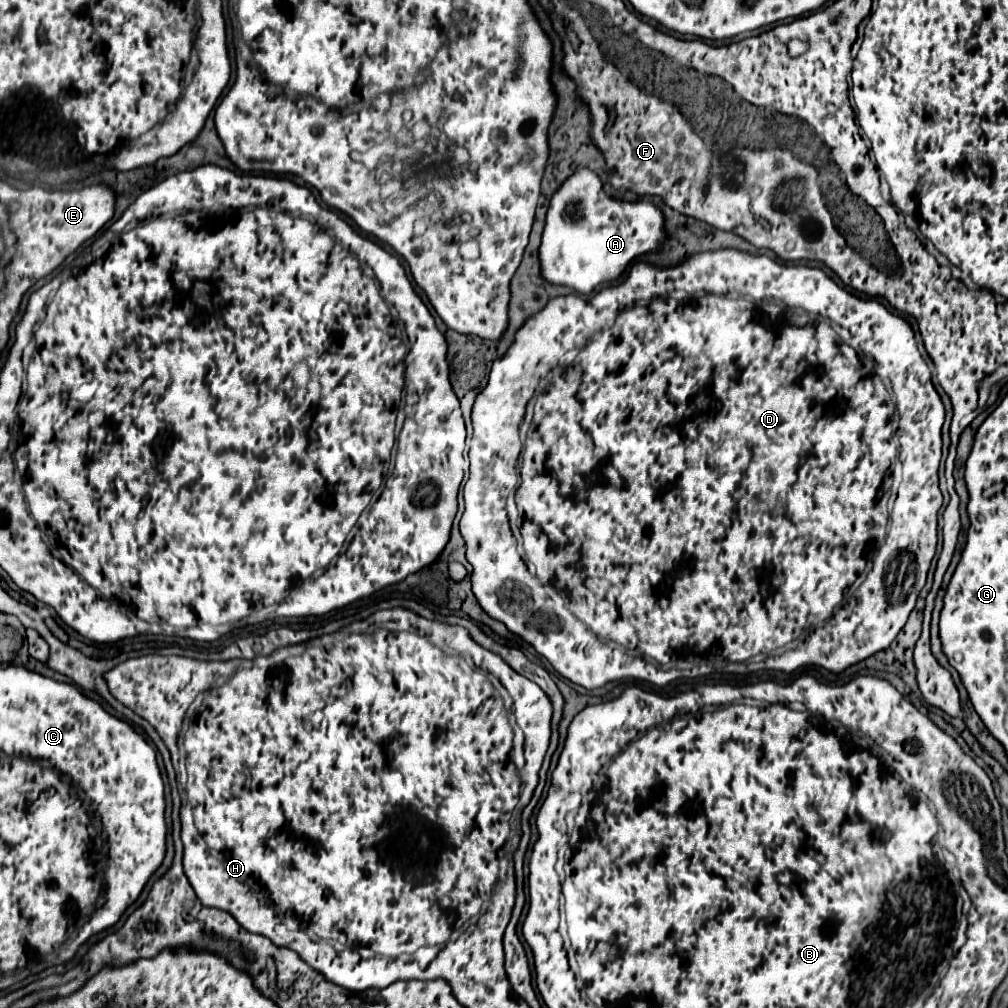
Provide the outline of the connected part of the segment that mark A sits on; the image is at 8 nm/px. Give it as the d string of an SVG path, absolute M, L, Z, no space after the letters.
M578 168L550 198L540 244L540 270L554 286L568 286L590 294L600 282L616 280L642 254L668 248L664 212L650 200L624 202L604 192L602 180L590 168Z

